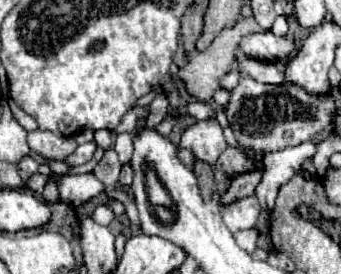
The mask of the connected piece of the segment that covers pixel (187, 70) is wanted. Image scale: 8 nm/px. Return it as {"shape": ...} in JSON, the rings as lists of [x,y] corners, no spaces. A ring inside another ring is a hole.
{"shape":[[[240,18],[232,28],[224,28],[224,32],[220,32],[216,36],[216,40],[204,52],[198,52],[198,54],[190,56],[188,64],[176,76],[176,78],[180,78],[186,84],[186,92],[190,96],[194,96],[196,100],[200,100],[200,102],[212,102],[212,94],[220,88],[218,86],[220,76],[236,66],[240,38],[246,36],[246,34],[254,34],[254,32],[262,32],[262,26],[254,18]]]}

